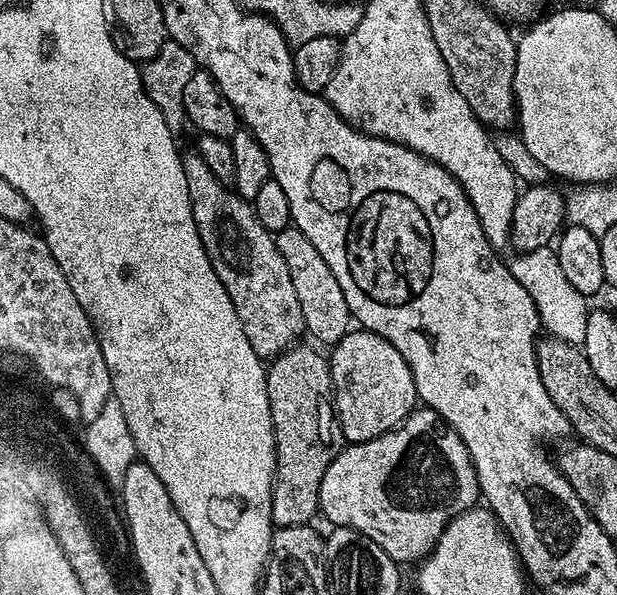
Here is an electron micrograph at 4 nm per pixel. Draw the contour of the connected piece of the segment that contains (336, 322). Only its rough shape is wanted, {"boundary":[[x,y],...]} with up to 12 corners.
{"boundary":[[297,227],[274,233],[303,327],[326,346],[353,328],[333,270]]}

